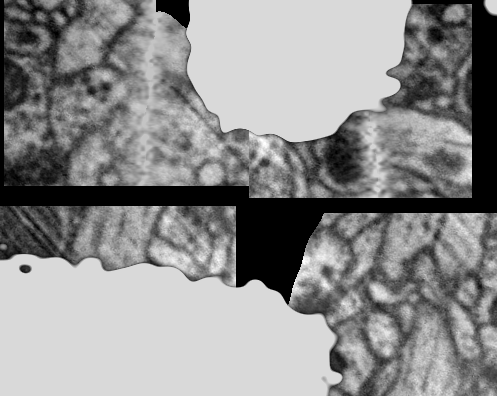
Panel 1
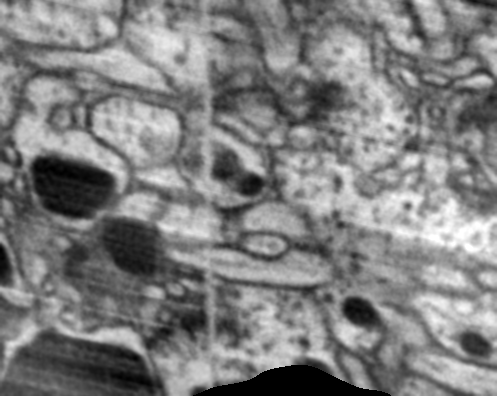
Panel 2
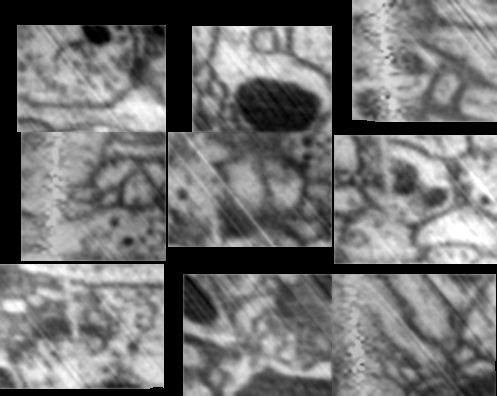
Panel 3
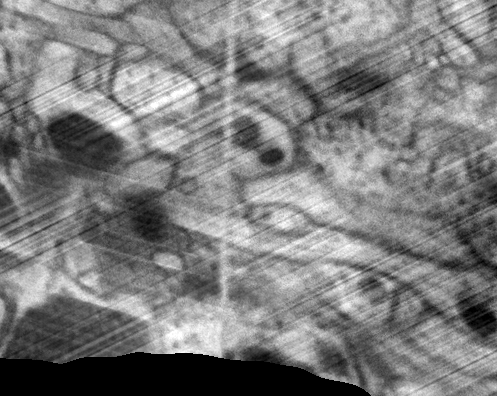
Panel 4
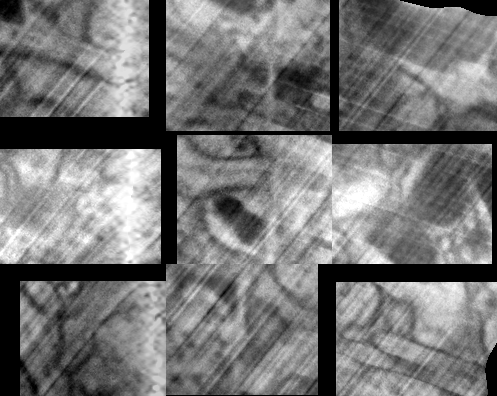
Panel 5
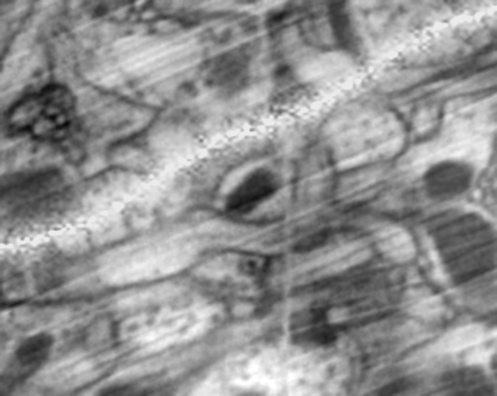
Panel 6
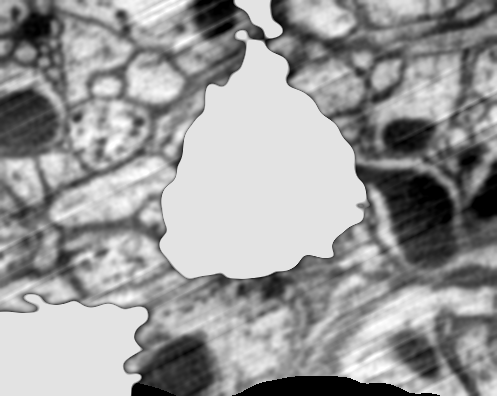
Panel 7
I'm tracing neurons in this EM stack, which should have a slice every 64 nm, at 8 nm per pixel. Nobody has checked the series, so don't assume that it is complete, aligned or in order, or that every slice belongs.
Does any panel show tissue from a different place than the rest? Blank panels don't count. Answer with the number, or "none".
1

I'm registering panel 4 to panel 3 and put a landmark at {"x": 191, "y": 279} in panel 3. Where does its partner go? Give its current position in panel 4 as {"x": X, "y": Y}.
{"x": 4, "y": 191}

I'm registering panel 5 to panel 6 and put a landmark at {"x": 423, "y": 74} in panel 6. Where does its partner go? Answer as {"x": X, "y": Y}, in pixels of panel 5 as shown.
{"x": 392, "y": 364}

